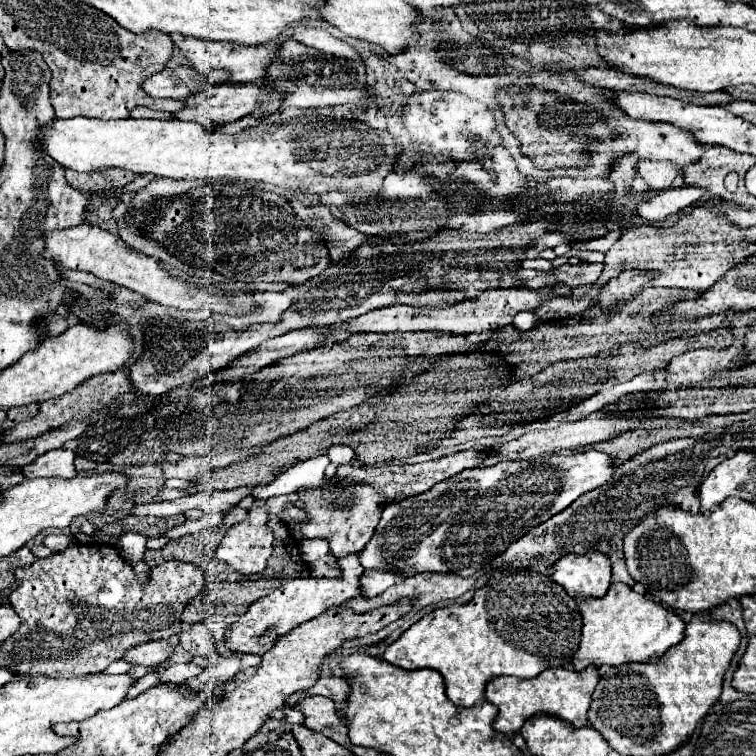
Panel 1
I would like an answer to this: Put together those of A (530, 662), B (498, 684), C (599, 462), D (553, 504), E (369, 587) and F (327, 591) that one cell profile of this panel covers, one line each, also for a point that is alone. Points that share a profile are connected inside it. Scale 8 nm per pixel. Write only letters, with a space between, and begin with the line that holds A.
A
B
C D
E
F

